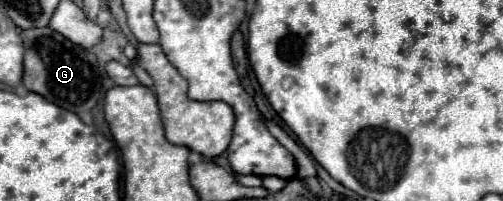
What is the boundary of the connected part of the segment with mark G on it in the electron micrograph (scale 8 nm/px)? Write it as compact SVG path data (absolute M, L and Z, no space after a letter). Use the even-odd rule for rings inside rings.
M49 27L43 29L27 29L21 33L25 43L25 59L23 59L23 87L43 95L51 103L75 111L77 115L87 115L99 103L103 93L103 69L97 57Z

